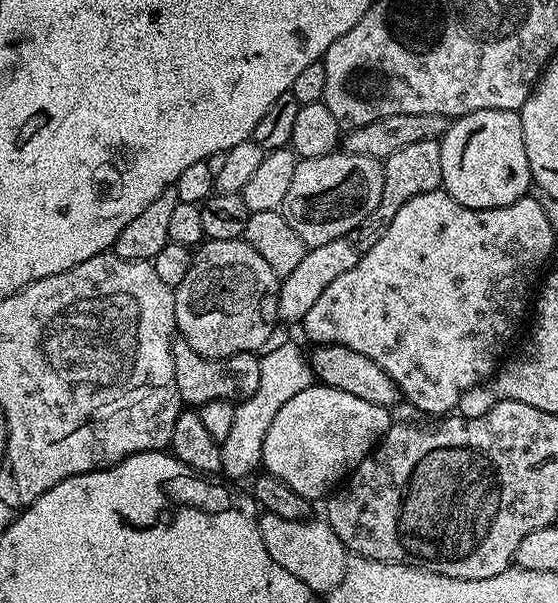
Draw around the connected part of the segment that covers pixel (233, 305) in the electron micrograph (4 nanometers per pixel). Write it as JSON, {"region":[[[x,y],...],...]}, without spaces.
{"region":[[[244,238],[231,241],[210,239],[202,242],[196,248],[191,269],[187,269],[187,277],[179,281],[179,285],[173,292],[176,334],[185,339],[187,345],[195,349],[195,353],[212,359],[226,359],[248,351],[260,352],[270,342],[268,339],[273,335],[273,326],[278,326],[279,323],[278,286],[279,276],[273,272],[271,265],[267,265],[267,261],[263,261],[263,257],[259,257],[259,253],[255,253],[255,249],[251,249],[251,245],[246,243]]]}

